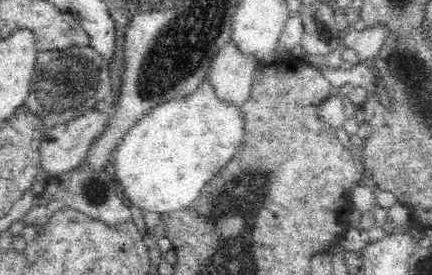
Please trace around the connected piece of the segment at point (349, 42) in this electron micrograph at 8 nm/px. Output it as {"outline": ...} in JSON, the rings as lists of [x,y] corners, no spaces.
{"outline":[[[351,28],[345,34],[340,34],[340,48],[353,50],[361,61],[360,64],[371,67],[382,47],[383,37],[382,28],[366,28],[361,31]]]}

